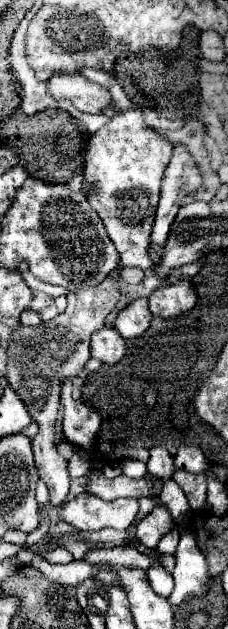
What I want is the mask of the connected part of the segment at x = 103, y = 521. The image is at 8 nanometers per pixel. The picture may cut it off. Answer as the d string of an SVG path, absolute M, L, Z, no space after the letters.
M79 494L59 508L59 518L79 532L99 532L103 528L125 530L135 520L137 512L139 504L135 498L105 502L91 494Z

